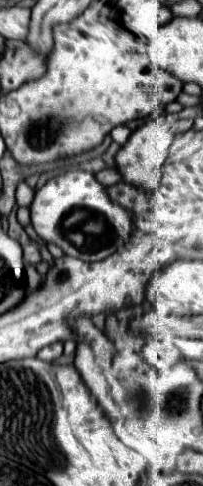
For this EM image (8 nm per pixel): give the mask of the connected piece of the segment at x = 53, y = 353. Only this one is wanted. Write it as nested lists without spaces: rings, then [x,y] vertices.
[[[51,343],[49,347],[43,347],[43,349],[37,353],[37,357],[43,359],[43,361],[53,361],[53,359],[57,359],[61,353],[63,353],[63,343]]]

